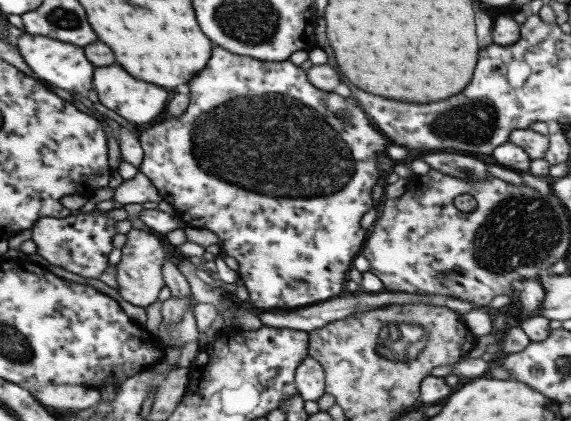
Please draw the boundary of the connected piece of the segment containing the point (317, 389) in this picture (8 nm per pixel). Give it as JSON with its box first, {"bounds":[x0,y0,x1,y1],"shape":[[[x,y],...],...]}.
{"bounds":[294,356,325,401],"shape":[[[308,356],[301,360],[294,373],[294,386],[303,401],[315,401],[325,393],[324,373],[317,360]]]}

